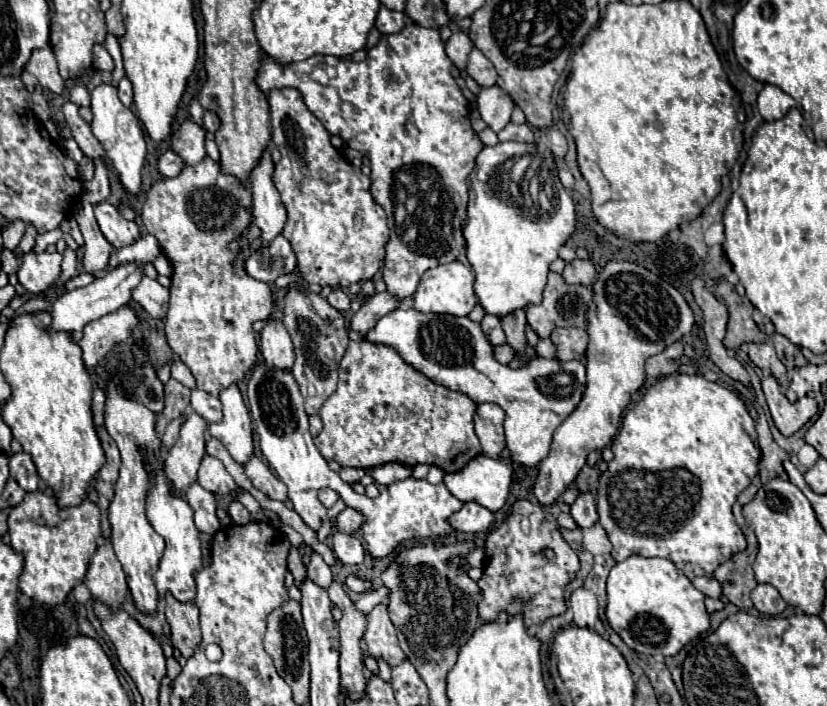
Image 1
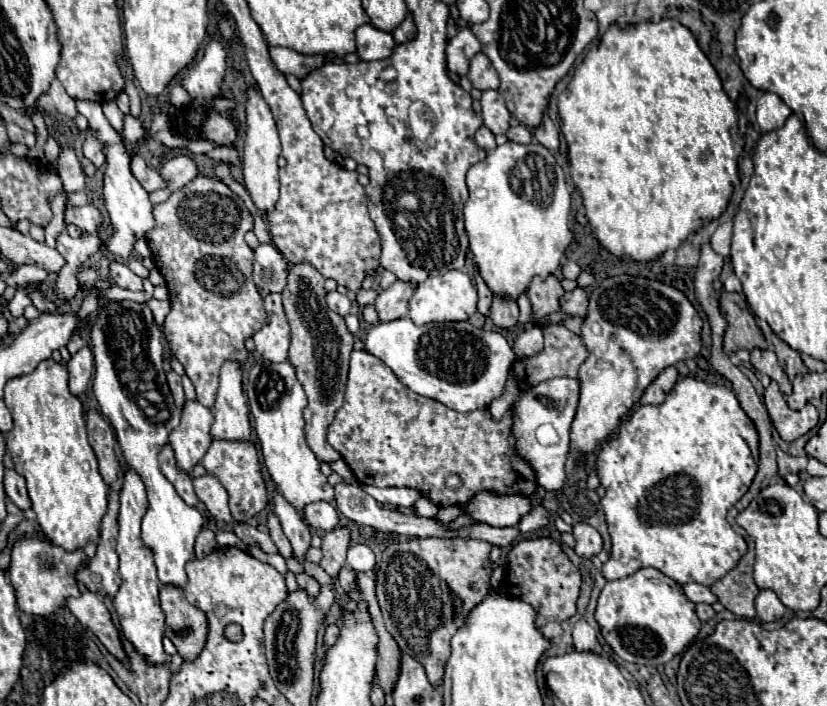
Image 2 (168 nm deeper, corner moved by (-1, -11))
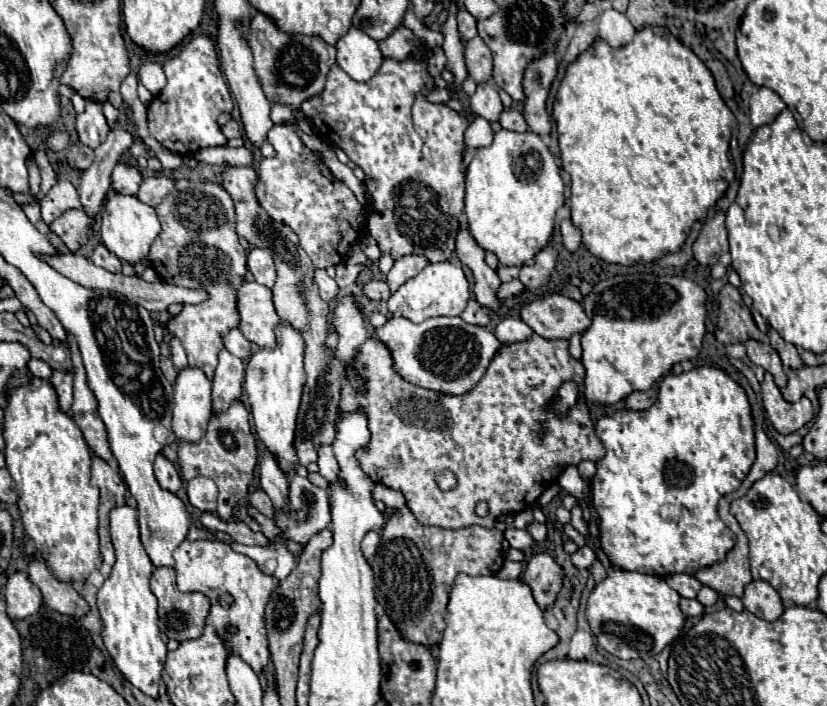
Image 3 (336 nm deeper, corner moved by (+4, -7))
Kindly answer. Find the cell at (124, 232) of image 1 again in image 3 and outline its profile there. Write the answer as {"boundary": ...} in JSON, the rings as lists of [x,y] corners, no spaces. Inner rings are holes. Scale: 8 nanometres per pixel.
{"boundary":[[[59,179],[49,193],[43,197],[43,211],[41,217],[45,223],[55,221],[59,215],[63,215],[67,209],[79,209],[79,193],[75,189],[75,185],[67,179]]]}

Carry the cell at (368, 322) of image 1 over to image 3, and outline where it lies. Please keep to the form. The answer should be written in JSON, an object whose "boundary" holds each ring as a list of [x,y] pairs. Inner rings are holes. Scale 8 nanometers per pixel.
{"boundary":[[[405,255],[405,257],[397,259],[393,269],[387,273],[389,291],[395,293],[405,281],[413,279],[415,275],[419,275],[425,265],[427,265],[427,261],[423,257],[417,257],[417,255]]]}

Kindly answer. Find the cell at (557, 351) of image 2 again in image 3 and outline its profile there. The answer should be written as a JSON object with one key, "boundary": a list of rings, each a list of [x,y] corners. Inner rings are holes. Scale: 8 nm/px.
{"boundary":[[[533,333],[525,343],[503,345],[493,357],[485,379],[461,397],[433,393],[401,379],[391,365],[391,353],[377,339],[367,339],[359,345],[359,361],[363,361],[363,373],[367,373],[367,393],[355,393],[351,385],[343,385],[339,403],[343,409],[363,409],[363,413],[367,413],[371,441],[367,443],[367,449],[359,449],[359,465],[371,481],[399,489],[407,499],[407,507],[423,525],[443,529],[457,529],[465,525],[493,527],[499,515],[517,513],[531,507],[541,493],[557,481],[559,473],[567,465],[579,465],[585,459],[599,461],[605,453],[595,435],[583,397],[579,397],[575,409],[571,409],[563,419],[545,409],[563,381],[581,383],[585,377],[583,363],[569,353],[569,341],[547,341],[545,337]],[[443,469],[457,473],[459,483],[455,491],[441,491],[437,487],[435,475]],[[479,501],[489,505],[489,513],[485,517],[475,513]]]}

